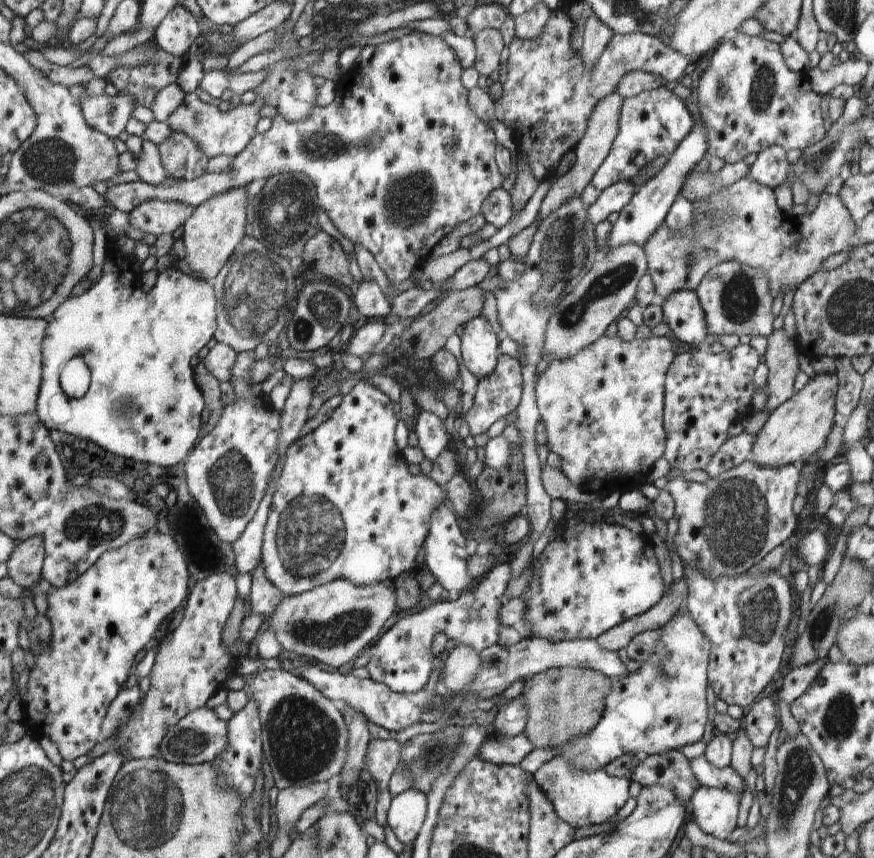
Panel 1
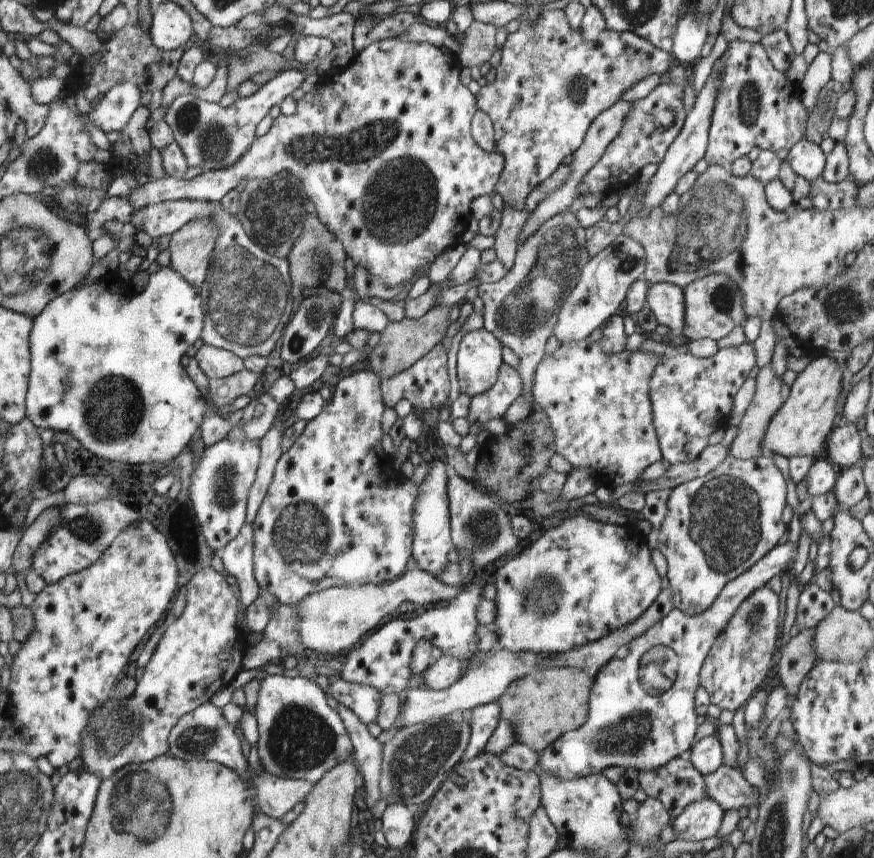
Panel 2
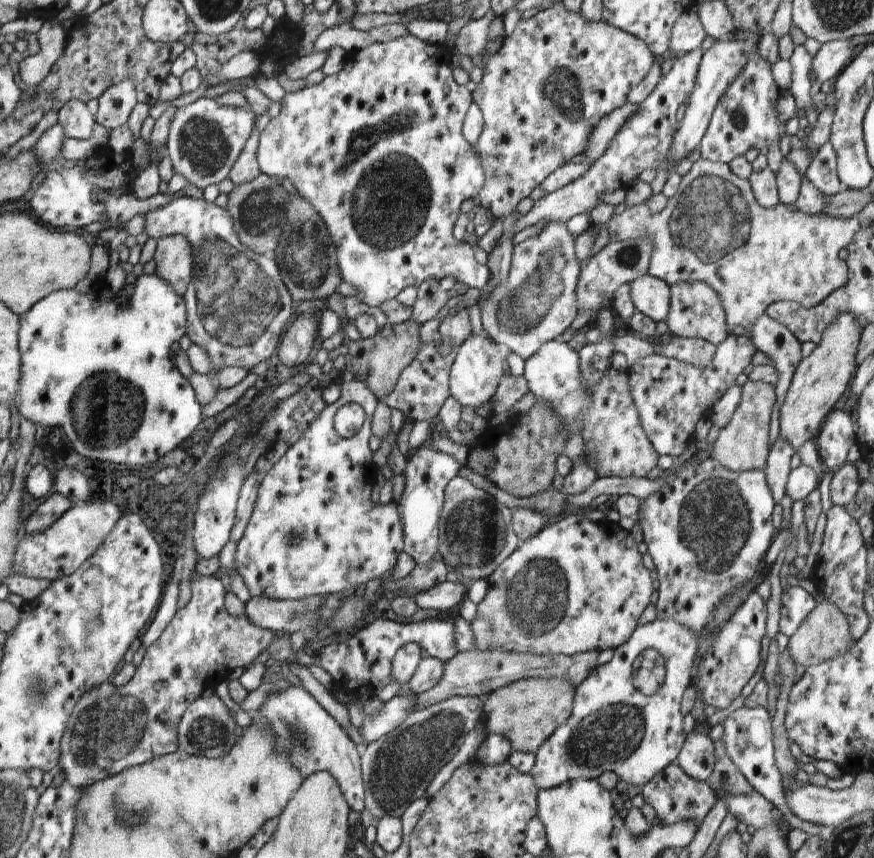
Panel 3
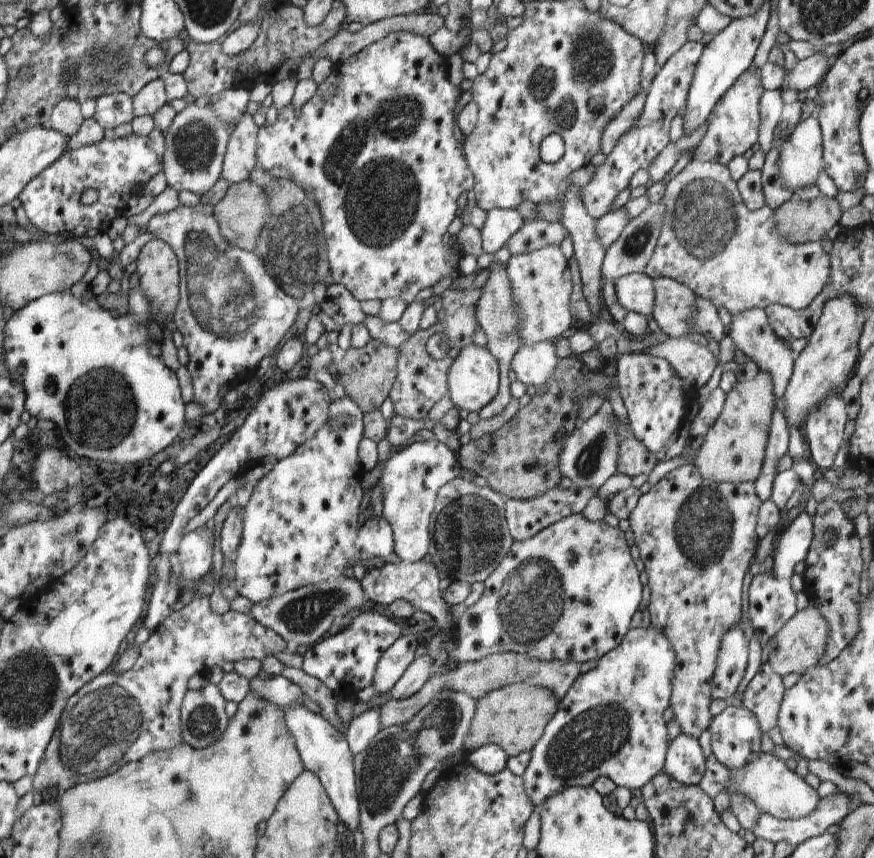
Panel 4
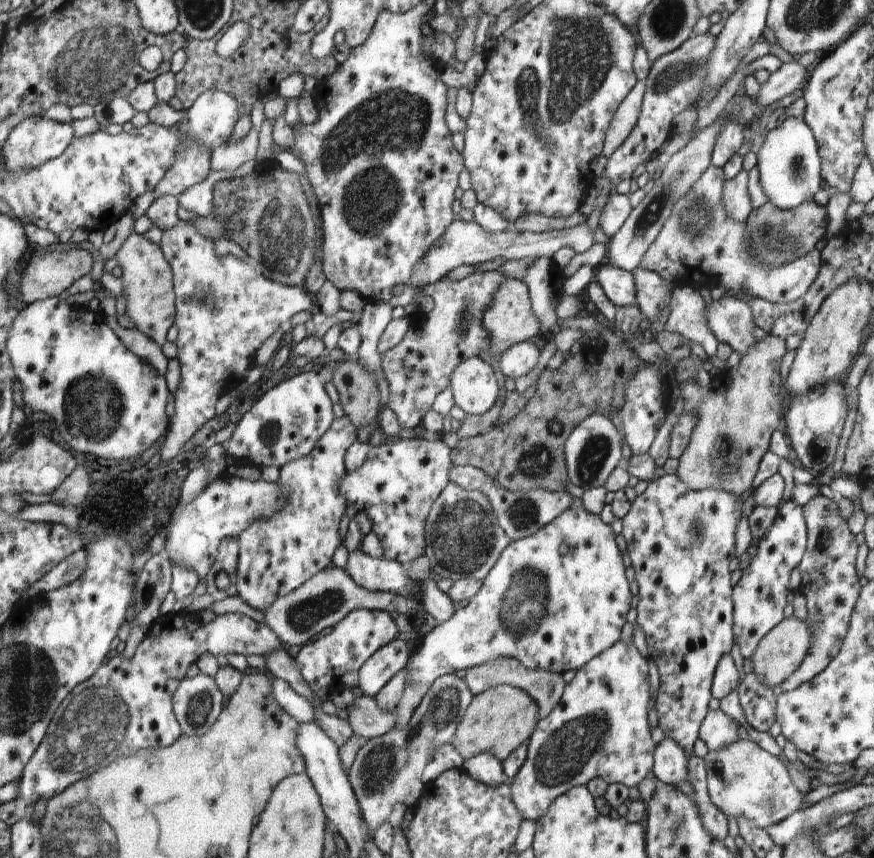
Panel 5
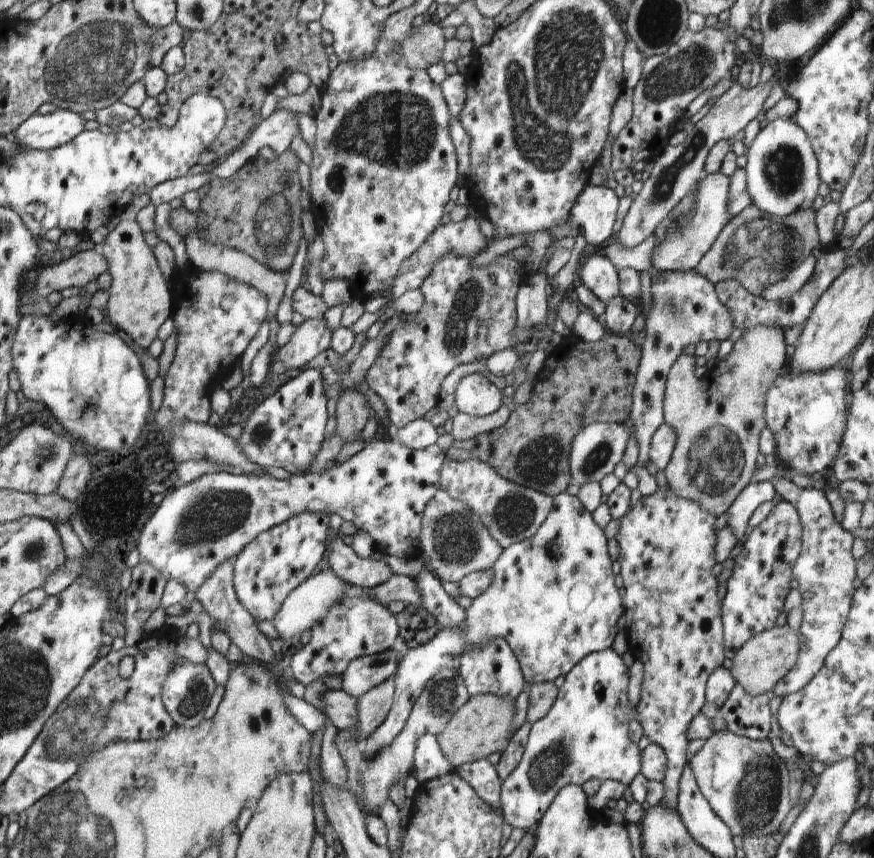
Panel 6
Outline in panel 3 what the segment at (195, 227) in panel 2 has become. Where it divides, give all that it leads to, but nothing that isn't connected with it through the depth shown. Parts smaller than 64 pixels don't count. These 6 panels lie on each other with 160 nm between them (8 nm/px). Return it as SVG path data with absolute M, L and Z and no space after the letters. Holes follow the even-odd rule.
M180 234L159 238L153 259L156 262L155 274L172 284L182 296L190 285L197 264L192 244Z

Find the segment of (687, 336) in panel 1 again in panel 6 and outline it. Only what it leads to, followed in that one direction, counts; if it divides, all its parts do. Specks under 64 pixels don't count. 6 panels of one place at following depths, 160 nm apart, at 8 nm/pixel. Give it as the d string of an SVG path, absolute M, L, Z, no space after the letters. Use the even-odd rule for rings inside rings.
M594 254L583 258L578 270L579 283L586 285L602 302L619 295L618 271L608 257Z

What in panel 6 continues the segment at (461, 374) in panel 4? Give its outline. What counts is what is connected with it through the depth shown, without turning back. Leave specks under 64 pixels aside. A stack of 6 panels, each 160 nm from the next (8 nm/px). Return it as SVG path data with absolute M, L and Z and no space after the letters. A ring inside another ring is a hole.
M470 372L455 390L455 405L459 411L477 417L483 417L502 406L500 389L476 372Z

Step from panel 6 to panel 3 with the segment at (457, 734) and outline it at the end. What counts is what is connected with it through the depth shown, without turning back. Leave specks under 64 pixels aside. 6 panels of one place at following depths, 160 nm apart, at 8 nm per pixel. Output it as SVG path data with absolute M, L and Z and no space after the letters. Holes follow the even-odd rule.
M567 678L520 679L514 683L495 690L488 697L488 716L485 728L487 735L497 734L505 736L511 744L512 751L525 753L535 752L542 743L570 716L573 707L575 688Z

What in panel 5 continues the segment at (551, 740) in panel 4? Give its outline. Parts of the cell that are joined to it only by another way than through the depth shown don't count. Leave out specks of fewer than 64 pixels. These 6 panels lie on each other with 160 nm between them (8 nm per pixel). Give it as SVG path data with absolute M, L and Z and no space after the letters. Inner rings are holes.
M620 640L576 671L552 712L538 720L526 744L526 760L510 780L512 802L523 820L537 822L562 793L575 786L587 785L593 778L600 777L608 785L616 782L632 788L651 771L657 744L652 741L652 728L648 724L648 659L640 655L633 642L626 644Z

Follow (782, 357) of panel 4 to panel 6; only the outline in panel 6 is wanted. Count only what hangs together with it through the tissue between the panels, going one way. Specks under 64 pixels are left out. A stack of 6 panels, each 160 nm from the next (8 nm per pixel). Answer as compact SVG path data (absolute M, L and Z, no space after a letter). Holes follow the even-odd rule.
M695 269L682 271L662 271L651 280L652 302L648 310L643 310L643 302L639 302L641 314L645 317L646 336L641 345L641 359L635 374L633 391L631 392L631 411L629 420L637 438L637 464L646 467L649 461L649 446L654 432L664 423L663 398L667 374L682 350L688 344L726 340L733 328L729 310L717 297L715 285Z

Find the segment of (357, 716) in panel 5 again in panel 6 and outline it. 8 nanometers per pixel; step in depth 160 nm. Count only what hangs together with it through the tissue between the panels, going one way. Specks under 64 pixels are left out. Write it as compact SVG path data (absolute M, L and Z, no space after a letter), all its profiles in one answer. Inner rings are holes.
M328 689L322 696L323 713L339 731L353 729L357 723L357 698L342 689Z

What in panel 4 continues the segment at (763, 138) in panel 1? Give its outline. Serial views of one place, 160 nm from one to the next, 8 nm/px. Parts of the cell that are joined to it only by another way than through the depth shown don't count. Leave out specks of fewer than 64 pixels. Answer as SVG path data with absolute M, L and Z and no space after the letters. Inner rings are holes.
M753 64L743 72L732 86L721 96L719 103L709 114L707 131L692 154L693 160L728 164L731 158L743 155L757 142L760 124L759 100L765 88L761 83L760 69Z

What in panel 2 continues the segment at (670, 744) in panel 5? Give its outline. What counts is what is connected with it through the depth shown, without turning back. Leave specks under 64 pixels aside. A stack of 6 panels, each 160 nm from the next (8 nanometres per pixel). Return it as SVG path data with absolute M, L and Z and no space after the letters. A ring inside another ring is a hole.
M716 734L695 741L690 749L689 761L706 776L723 765L723 750Z

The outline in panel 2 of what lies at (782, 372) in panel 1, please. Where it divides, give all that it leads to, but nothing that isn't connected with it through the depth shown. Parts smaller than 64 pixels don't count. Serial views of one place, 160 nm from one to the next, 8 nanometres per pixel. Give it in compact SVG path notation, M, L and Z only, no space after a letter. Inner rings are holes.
M771 364L759 370L755 377L756 392L740 421L728 455L751 459L765 454L762 444L766 427L783 403L780 397L781 379L774 374Z

